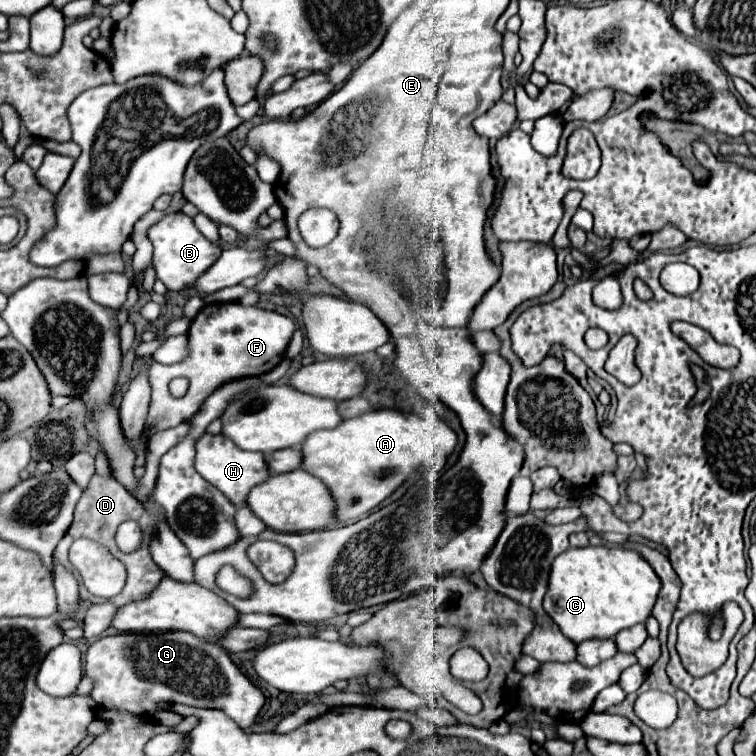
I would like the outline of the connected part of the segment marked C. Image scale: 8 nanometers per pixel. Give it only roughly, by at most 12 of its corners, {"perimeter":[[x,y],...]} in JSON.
{"perimeter":[[627,548],[555,558],[543,608],[575,644],[651,616],[661,580]]}

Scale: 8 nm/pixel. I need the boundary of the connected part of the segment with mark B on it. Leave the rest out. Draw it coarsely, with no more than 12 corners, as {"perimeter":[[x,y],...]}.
{"perimeter":[[183,212],[147,230],[167,290],[185,290],[221,256]]}

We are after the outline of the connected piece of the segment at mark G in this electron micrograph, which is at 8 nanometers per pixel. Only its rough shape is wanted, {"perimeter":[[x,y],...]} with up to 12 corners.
{"perimeter":[[191,632],[113,634],[85,654],[99,708],[223,710],[263,692]]}

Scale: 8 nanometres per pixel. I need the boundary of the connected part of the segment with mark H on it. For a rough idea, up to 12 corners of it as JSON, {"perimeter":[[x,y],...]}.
{"perimeter":[[223,434],[195,442],[197,472],[243,506],[265,482],[265,456]]}

